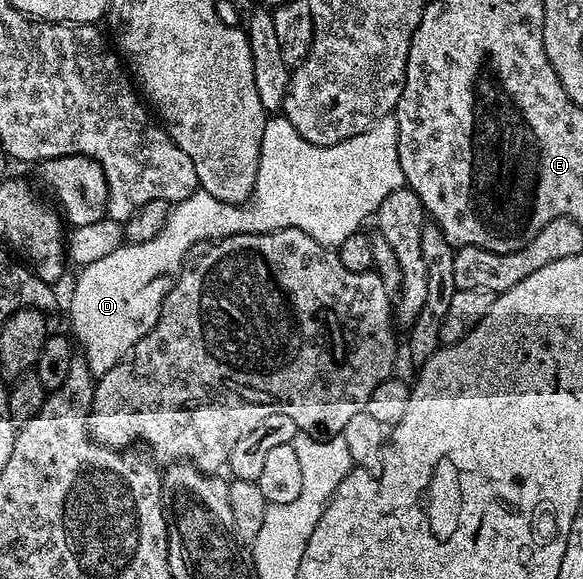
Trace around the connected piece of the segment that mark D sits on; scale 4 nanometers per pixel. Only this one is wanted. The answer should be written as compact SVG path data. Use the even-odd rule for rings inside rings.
M283 114L274 115L265 121L257 181L253 195L245 203L225 204L206 192L193 192L186 200L170 207L165 225L159 234L155 234L155 238L151 238L151 242L122 243L120 248L107 254L107 258L99 258L99 262L91 262L78 271L81 273L73 284L73 297L69 300L72 339L94 377L107 374L107 370L111 370L111 366L115 366L115 362L127 355L131 346L135 346L135 342L139 342L139 338L143 338L155 326L161 316L166 294L171 290L174 280L181 275L187 257L194 251L193 244L216 242L224 236L234 236L236 232L275 232L279 228L298 228L303 230L303 234L311 234L315 242L335 250L344 240L351 238L351 234L362 231L364 224L361 223L376 213L383 198L404 184L403 170L399 166L396 115L384 116L363 134L355 134L326 148L307 142Z

